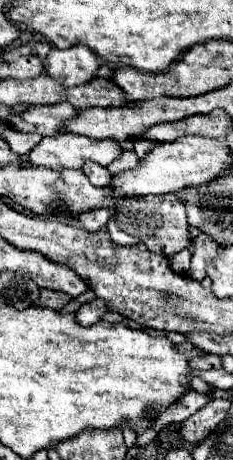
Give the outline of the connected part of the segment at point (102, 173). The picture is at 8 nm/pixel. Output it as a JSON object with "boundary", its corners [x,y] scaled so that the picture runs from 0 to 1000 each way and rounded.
{"boundary":[[[382,354],[382,359],[365,359],[356,376],[382,385],[382,393],[391,393],[408,407],[451,407],[451,402],[476,398],[476,376],[468,376],[459,363],[442,363],[442,359],[399,359],[399,354]]]}

